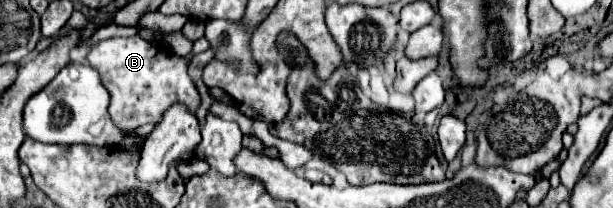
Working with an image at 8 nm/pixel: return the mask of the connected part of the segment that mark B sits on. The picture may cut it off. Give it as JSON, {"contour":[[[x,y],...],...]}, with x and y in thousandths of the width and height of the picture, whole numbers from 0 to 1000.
{"contour":[[[228,168],[163,197],[147,236],[144,293],[147,322],[160,341],[166,409],[179,447],[176,534],[186,572],[186,601],[202,630],[215,630],[235,591],[258,591],[258,572],[264,572],[264,534],[287,486],[310,514],[310,534],[320,534],[326,505],[326,457],[303,351],[307,293],[281,264],[277,245],[264,245]]]}

